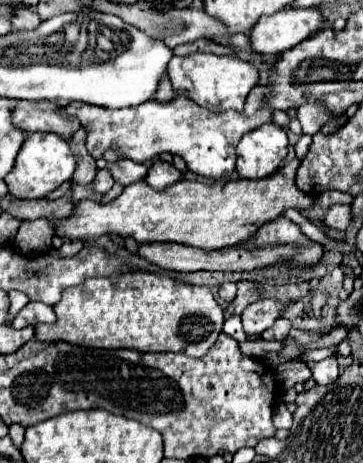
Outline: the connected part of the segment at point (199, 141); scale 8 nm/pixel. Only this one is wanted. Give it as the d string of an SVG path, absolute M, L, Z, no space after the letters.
M257 85L249 93L241 113L227 111L223 115L207 111L185 95L173 95L173 99L167 103L149 99L133 109L103 109L85 103L67 103L65 111L77 117L81 127L87 131L87 151L95 159L101 159L105 151L115 149L121 157L147 163L149 159L167 151L171 155L183 157L193 173L219 179L235 169L235 147L243 133L253 131L263 123L271 123L273 111L269 107L261 107L263 93L265 87Z

